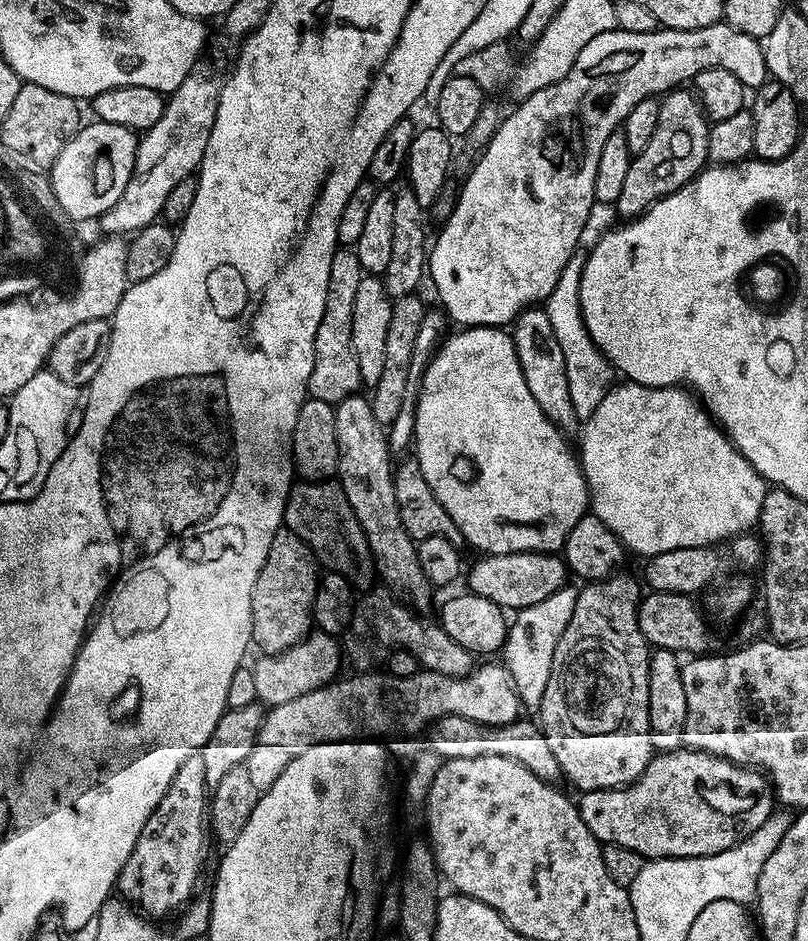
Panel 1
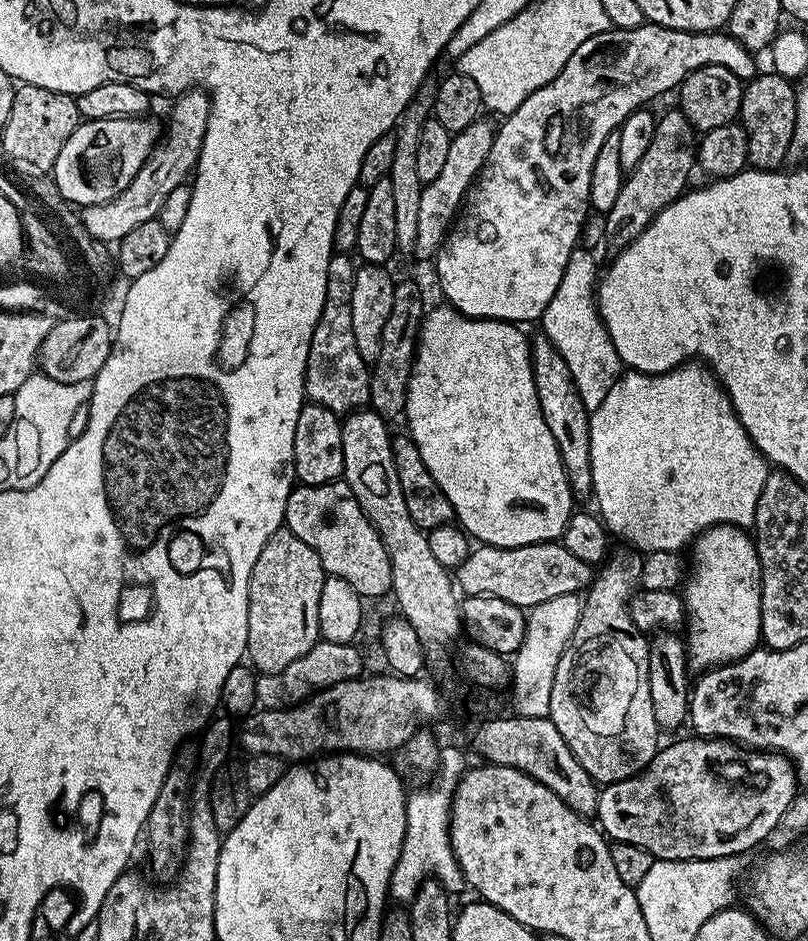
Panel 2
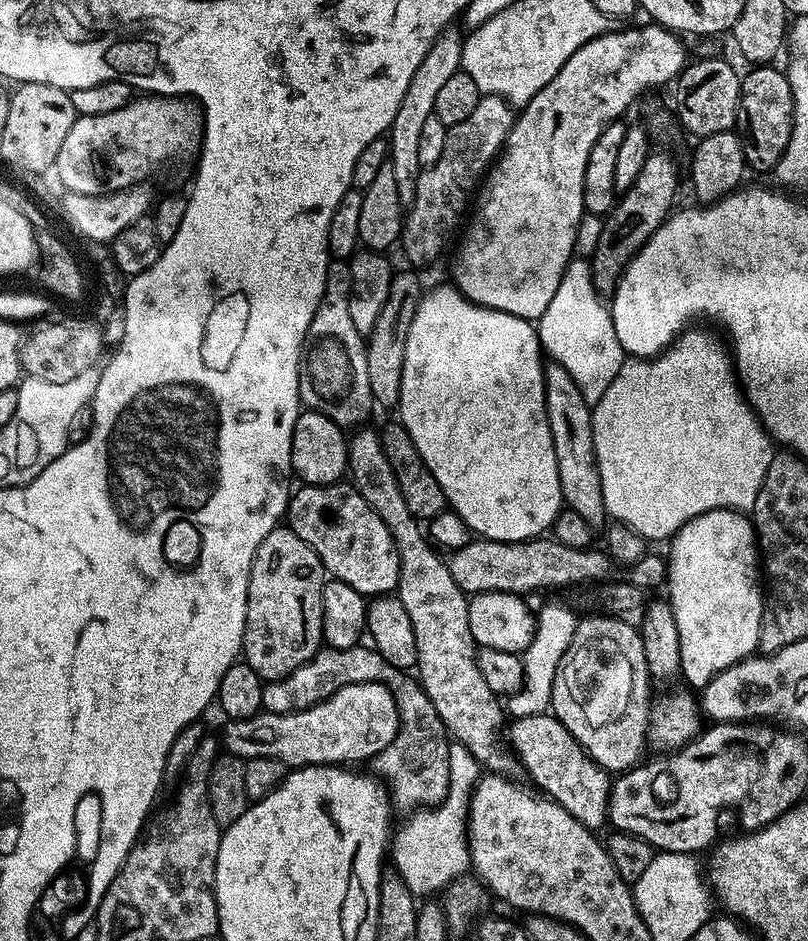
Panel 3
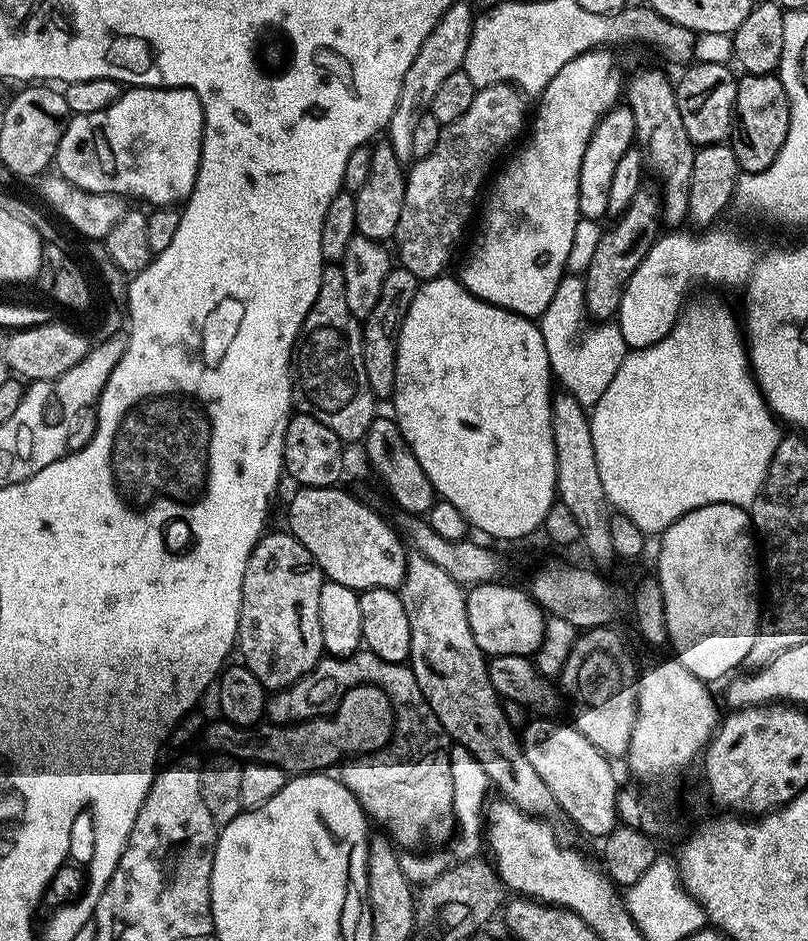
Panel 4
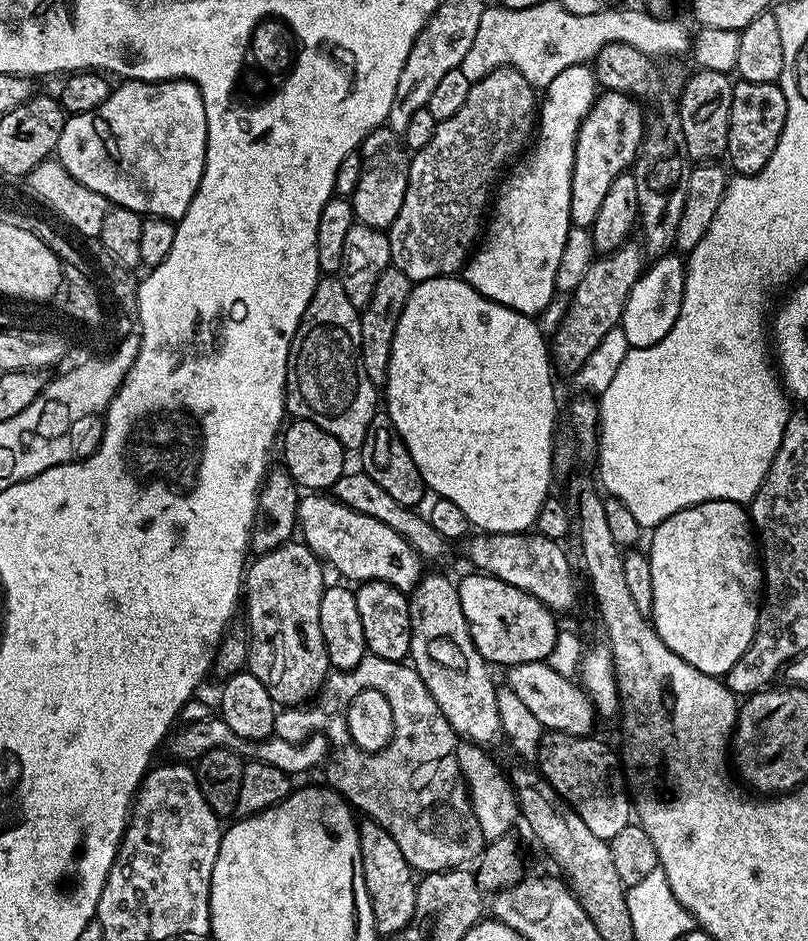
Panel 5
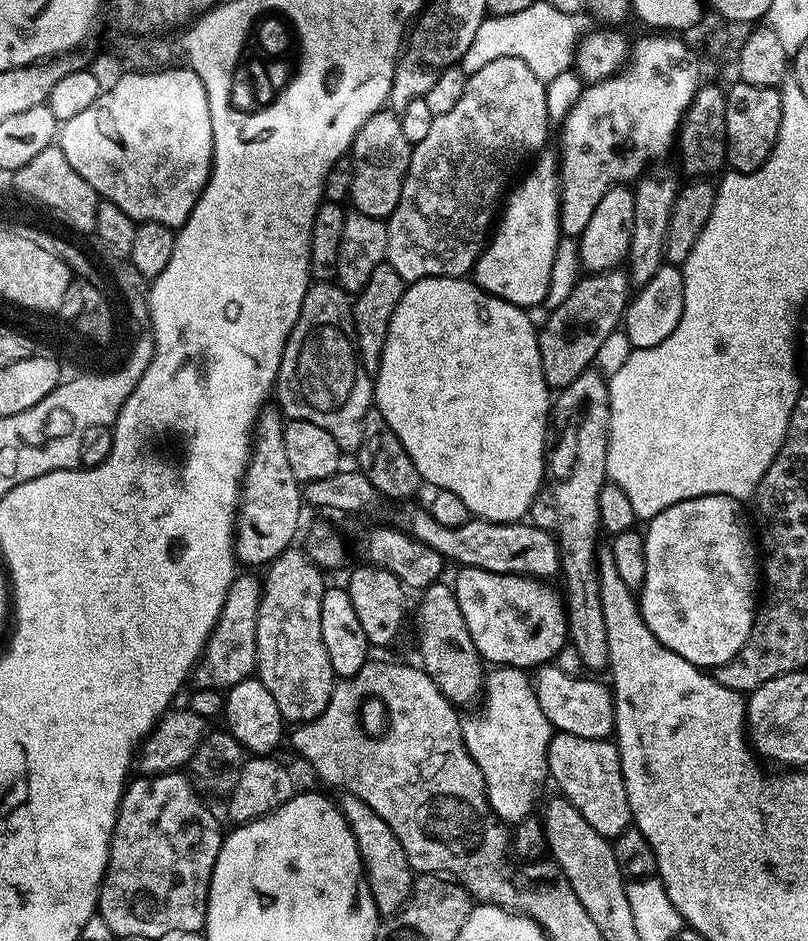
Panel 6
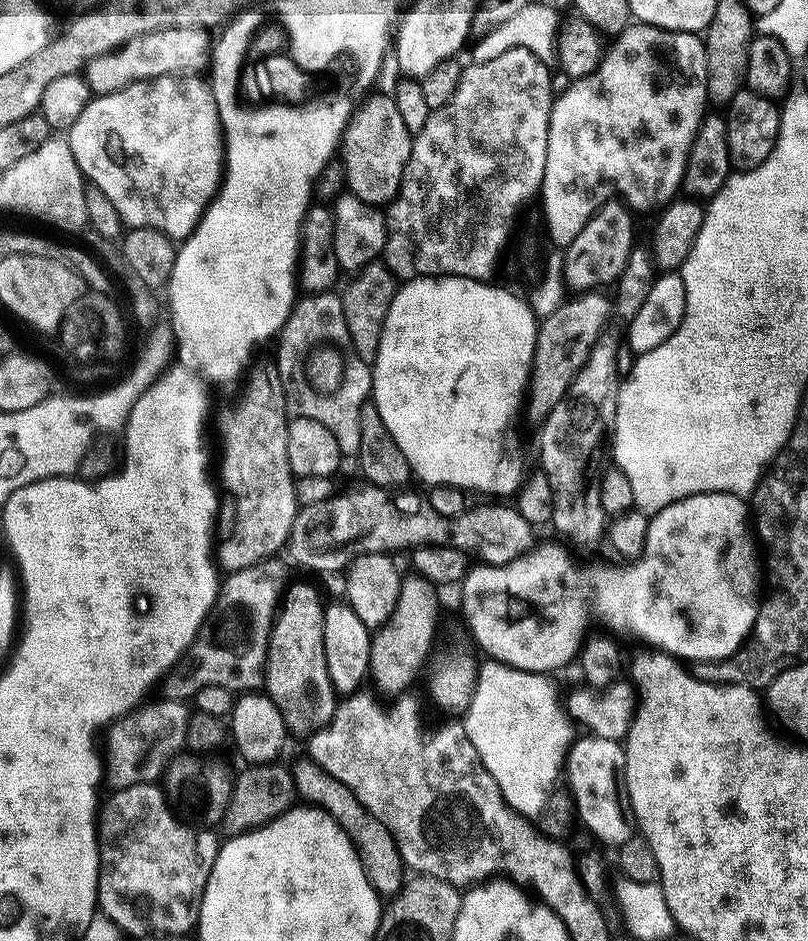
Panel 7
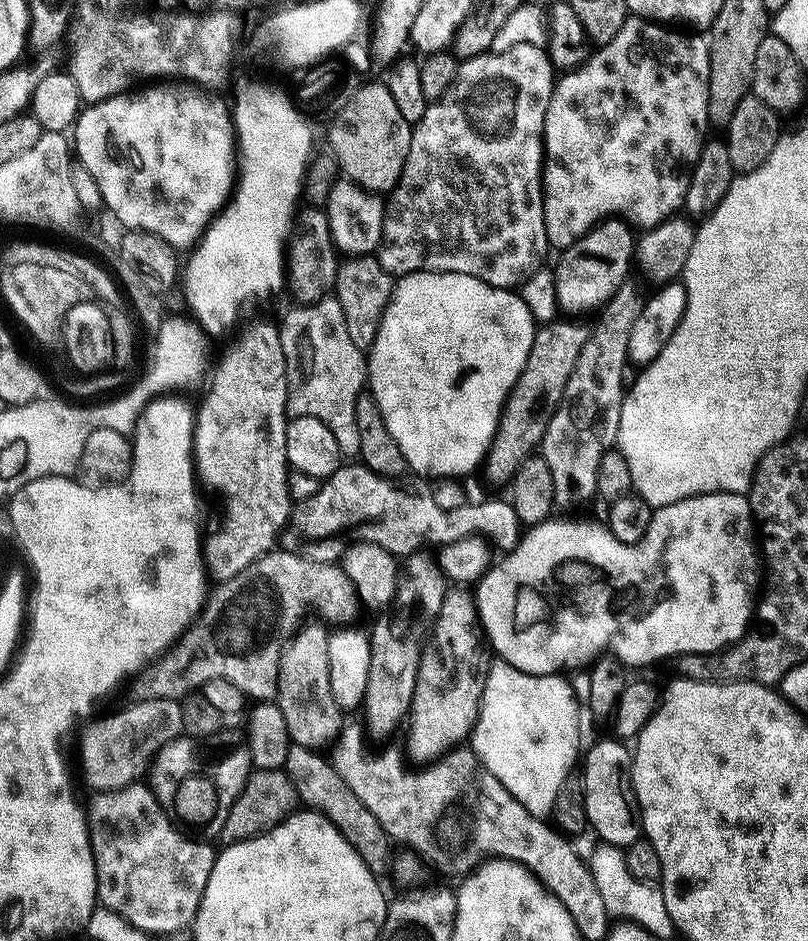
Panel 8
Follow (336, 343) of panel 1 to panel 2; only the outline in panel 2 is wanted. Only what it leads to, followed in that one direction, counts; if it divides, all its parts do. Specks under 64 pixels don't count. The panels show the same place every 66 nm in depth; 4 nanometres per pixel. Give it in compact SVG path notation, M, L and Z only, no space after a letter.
M348 254L333 255L326 278L326 302L314 338L310 342L308 365L304 375L304 395L311 403L326 406L337 414L355 412L369 403L369 365L362 358L354 342L354 330L350 322L350 302L357 265Z

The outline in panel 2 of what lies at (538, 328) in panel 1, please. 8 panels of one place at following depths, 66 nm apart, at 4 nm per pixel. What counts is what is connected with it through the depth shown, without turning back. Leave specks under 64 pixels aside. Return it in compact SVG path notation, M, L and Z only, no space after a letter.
M540 334L532 345L532 373L538 394L538 402L542 406L542 418L546 418L546 426L550 426L550 434L554 434L554 442L558 442L558 450L562 454L564 469L572 486L573 497L586 498L592 496L592 467L590 466L590 413L578 394L578 386L574 386L574 378L570 374L570 366L566 366L566 358L558 354L558 350L548 337Z

